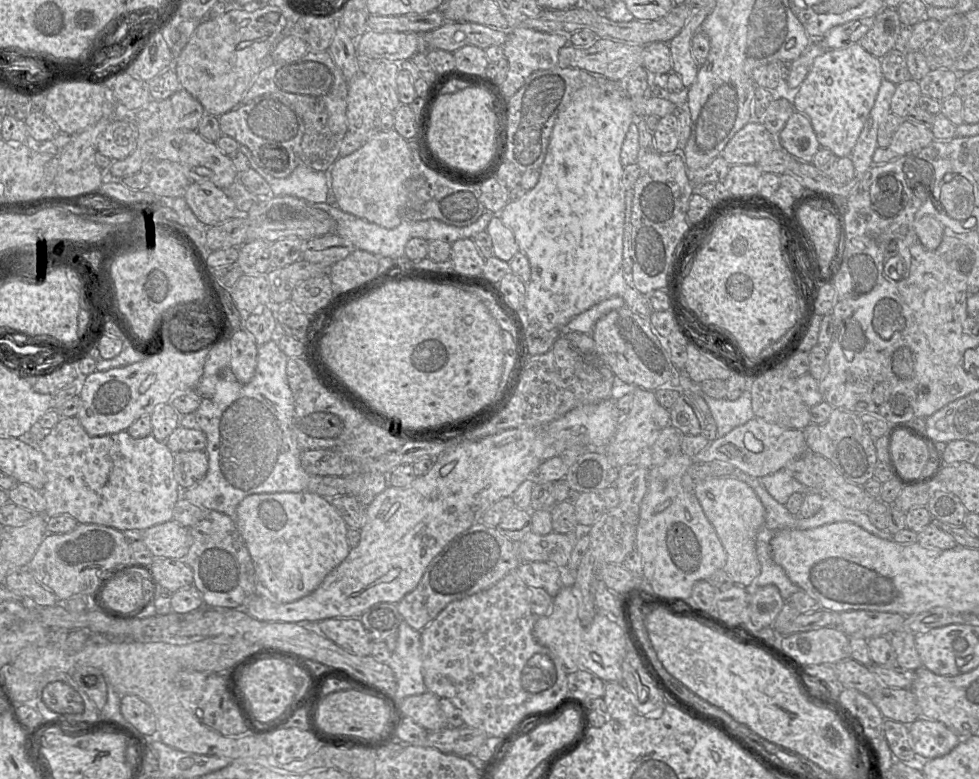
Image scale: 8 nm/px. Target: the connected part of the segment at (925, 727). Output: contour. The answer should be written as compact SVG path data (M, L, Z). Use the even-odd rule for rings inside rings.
M924 717L912 722L908 729L914 752L927 759L949 753L962 739L942 722Z

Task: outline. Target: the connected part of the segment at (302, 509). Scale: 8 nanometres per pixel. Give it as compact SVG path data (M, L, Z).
M309 491L249 495L237 507L235 524L253 561L255 575L259 584L259 592L272 596L279 603L291 603L314 592L326 576L347 558L351 549L347 541L348 526L338 511L332 506L330 499Z

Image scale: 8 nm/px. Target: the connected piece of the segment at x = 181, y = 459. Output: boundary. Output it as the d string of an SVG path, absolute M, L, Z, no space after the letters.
M205 450L174 453L174 476L181 489L198 484L208 471L208 455Z

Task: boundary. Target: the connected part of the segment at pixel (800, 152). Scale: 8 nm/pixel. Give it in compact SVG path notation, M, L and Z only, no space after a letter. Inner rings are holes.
M794 111L777 135L776 145L803 162L811 162L820 149L809 119L797 111Z

